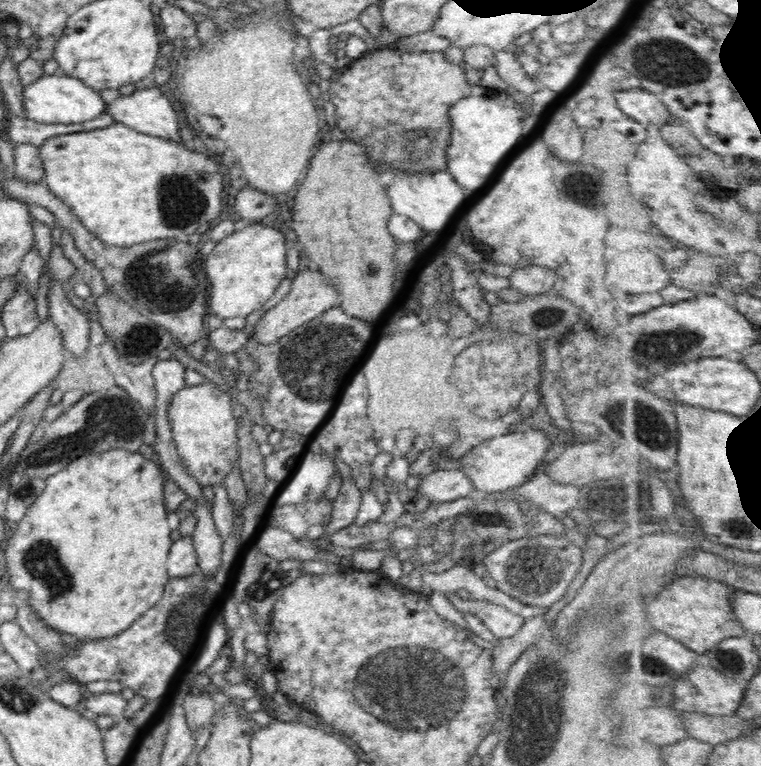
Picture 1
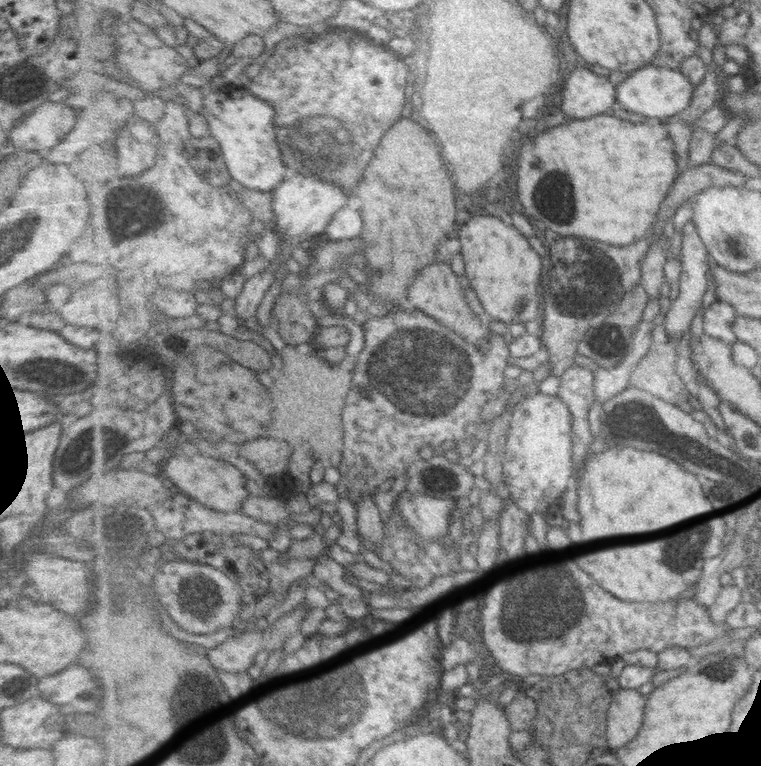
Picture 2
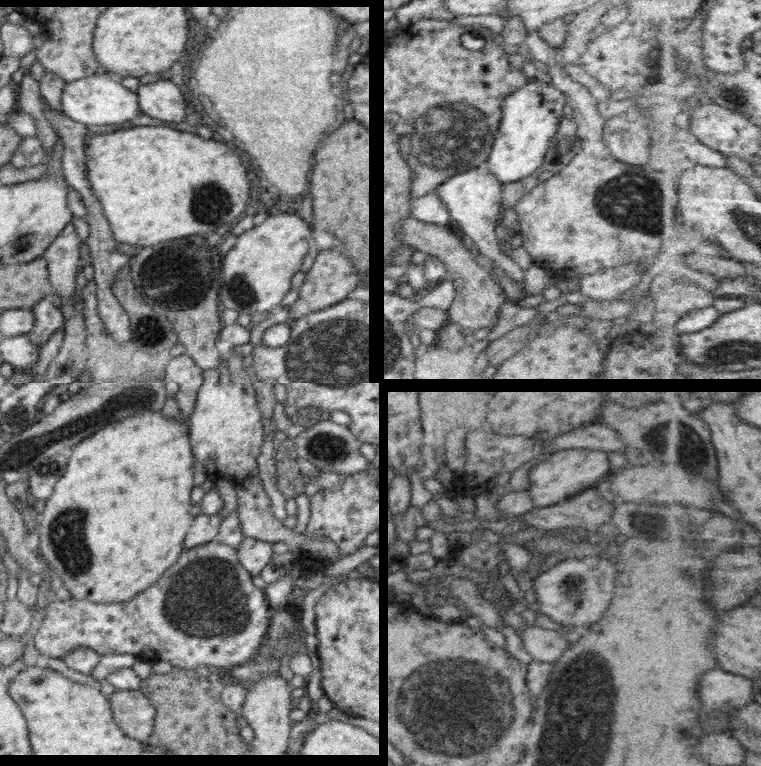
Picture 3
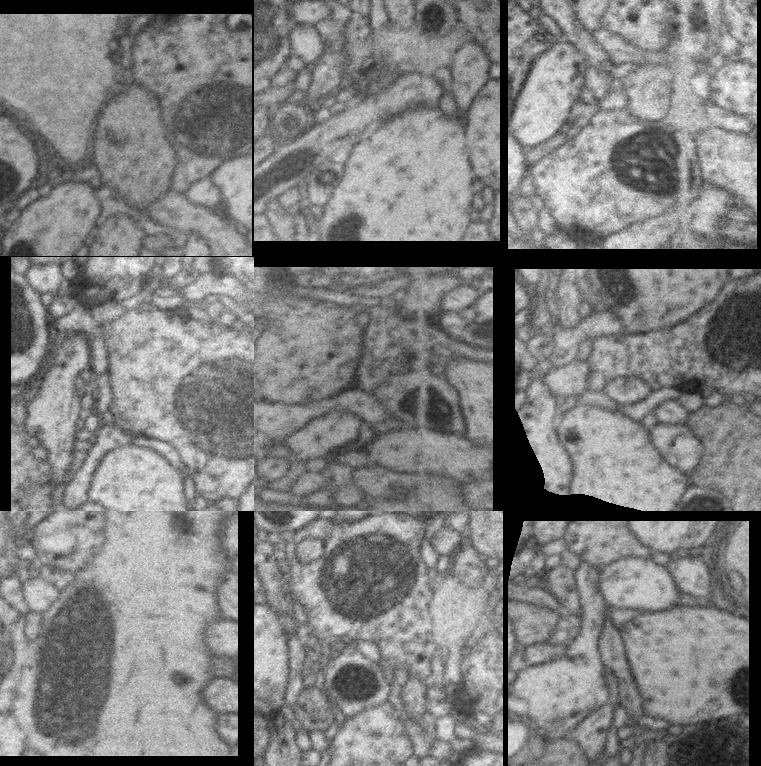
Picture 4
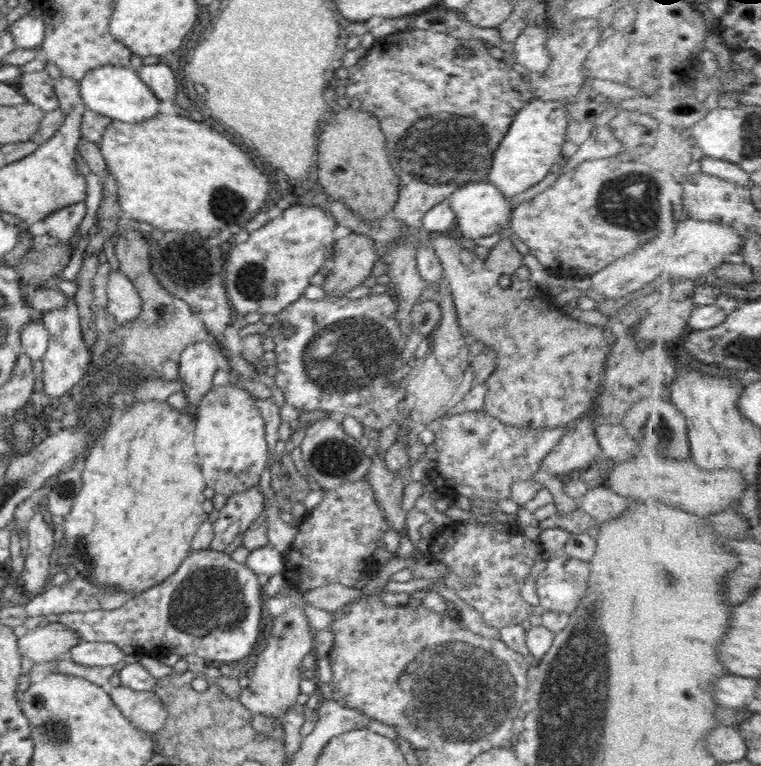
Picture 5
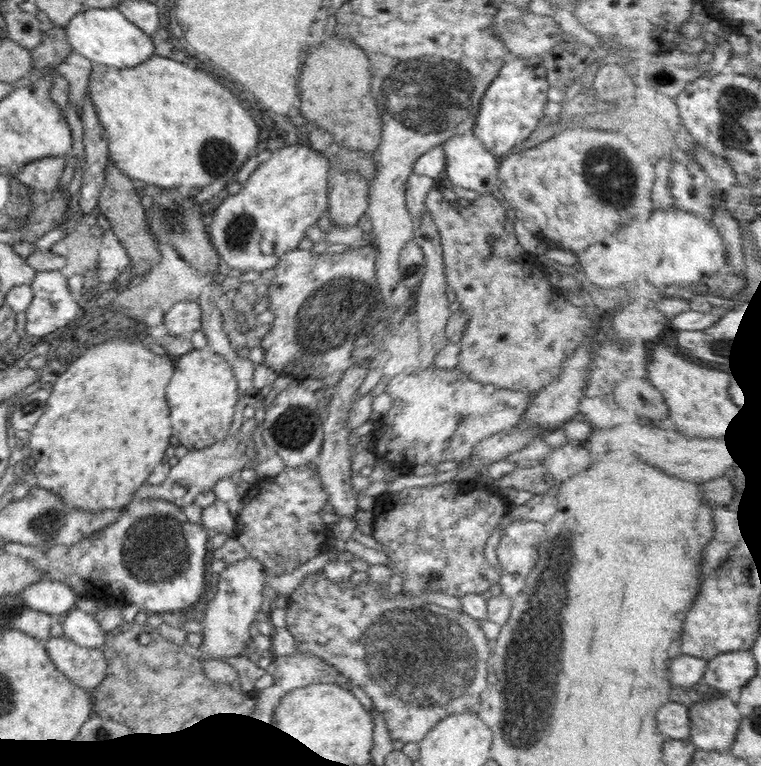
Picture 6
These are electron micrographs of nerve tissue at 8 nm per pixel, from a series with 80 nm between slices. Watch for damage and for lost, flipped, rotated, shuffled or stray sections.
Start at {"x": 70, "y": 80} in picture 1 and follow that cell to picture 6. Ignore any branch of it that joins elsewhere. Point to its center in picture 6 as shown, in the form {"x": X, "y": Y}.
{"x": 105, "y": 38}

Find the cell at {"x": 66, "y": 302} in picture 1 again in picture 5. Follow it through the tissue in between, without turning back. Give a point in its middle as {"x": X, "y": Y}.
{"x": 62, "y": 224}

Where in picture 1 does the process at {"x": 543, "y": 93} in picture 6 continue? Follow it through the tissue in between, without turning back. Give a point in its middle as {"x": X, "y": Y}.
{"x": 484, "y": 128}

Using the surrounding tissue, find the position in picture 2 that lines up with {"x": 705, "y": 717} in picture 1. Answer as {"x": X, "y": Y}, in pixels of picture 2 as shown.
{"x": 45, "y": 745}

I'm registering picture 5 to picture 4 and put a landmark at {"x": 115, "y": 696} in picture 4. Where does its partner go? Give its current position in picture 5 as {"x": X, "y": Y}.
{"x": 611, "y": 743}

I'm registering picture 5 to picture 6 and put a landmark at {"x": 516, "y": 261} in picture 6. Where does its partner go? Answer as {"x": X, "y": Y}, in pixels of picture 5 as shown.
{"x": 534, "y": 297}

